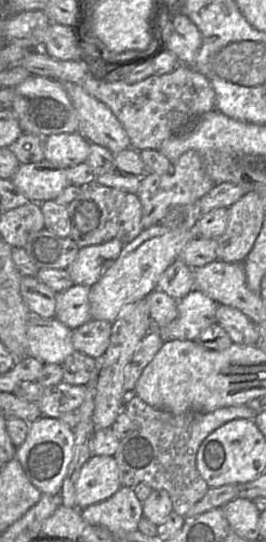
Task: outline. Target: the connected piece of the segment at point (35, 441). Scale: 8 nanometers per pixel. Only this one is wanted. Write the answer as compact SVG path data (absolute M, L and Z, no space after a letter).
M42 415L29 424L26 439L16 449L16 458L30 482L42 494L60 495L63 481L73 457L74 441L73 429L59 418Z

